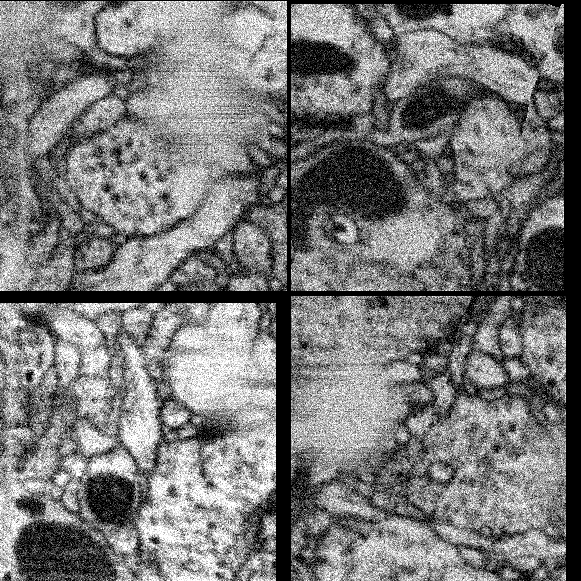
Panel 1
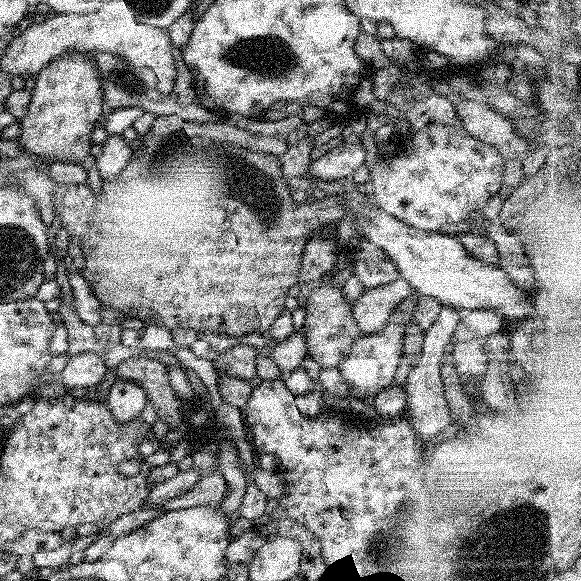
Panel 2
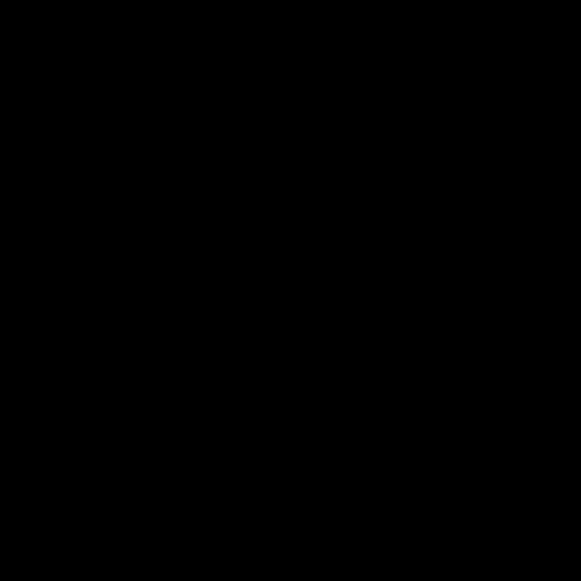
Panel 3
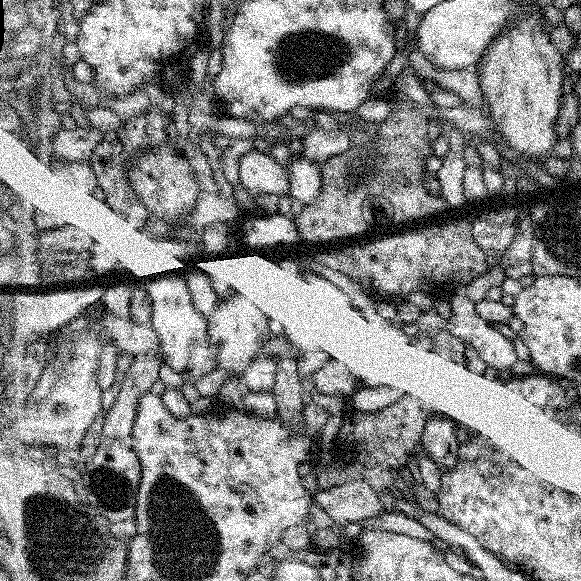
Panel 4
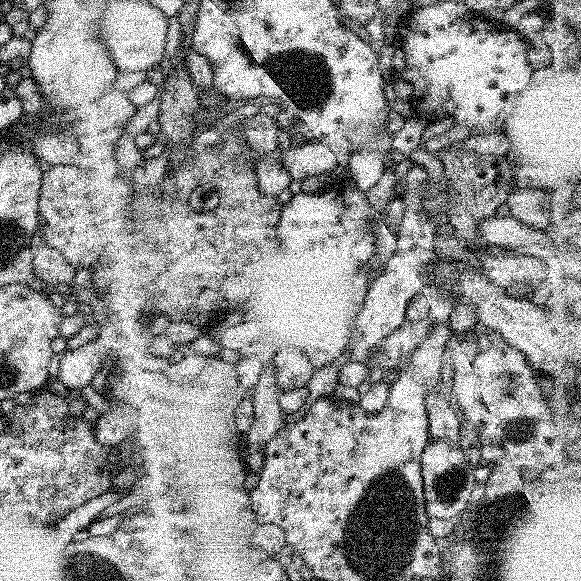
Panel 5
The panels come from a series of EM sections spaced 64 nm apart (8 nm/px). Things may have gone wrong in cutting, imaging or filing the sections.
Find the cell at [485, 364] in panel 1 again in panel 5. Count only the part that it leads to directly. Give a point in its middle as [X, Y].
[76, 367]

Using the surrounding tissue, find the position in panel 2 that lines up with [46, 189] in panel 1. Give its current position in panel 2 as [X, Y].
[529, 187]

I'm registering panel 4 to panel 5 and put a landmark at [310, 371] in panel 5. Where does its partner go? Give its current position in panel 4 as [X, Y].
[243, 379]

